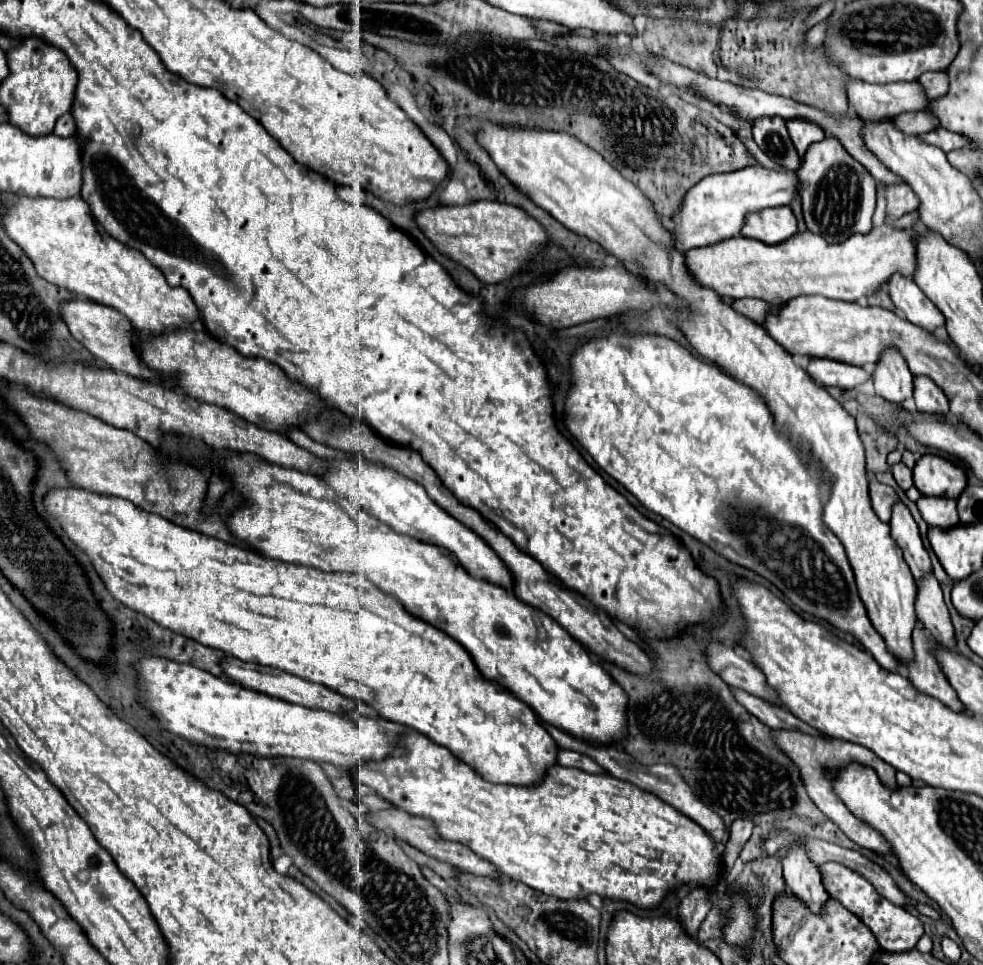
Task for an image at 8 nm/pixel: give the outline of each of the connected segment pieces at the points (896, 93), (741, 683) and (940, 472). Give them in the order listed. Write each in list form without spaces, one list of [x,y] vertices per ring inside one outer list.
[[[855,79],[847,83],[847,95],[849,105],[853,105],[865,121],[879,121],[909,111],[925,111],[929,107],[929,99],[919,81],[871,85]]]
[[[711,643],[707,649],[707,659],[711,669],[731,687],[743,689],[771,705],[779,705],[779,697],[775,689],[767,685],[767,679],[759,667],[741,659],[731,647],[721,643]]]
[[[923,455],[913,467],[913,481],[921,495],[955,499],[965,489],[967,475],[959,465],[939,455]]]

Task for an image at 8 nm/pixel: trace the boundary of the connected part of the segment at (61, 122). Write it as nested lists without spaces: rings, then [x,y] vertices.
[[[65,113],[65,115],[61,115],[59,119],[57,119],[57,125],[55,125],[55,135],[59,135],[59,137],[69,137],[69,135],[75,135],[75,131],[77,131],[77,127],[75,127],[75,119],[73,119],[73,115],[71,113]]]

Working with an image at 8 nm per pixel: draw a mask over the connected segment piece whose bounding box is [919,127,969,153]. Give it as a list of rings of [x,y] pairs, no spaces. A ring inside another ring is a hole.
[[[943,127],[939,129],[933,129],[931,133],[925,133],[925,135],[919,135],[923,141],[931,143],[931,145],[937,145],[941,147],[945,153],[947,151],[953,151],[953,149],[961,149],[961,147],[967,147],[967,137],[965,135],[959,135],[959,133],[953,133],[953,131],[947,131]]]

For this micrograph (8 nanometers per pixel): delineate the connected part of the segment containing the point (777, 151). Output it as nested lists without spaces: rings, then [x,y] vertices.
[[[779,117],[757,119],[753,123],[753,139],[759,145],[759,149],[763,149],[777,165],[781,165],[785,169],[793,169],[793,171],[801,167],[801,157],[795,153],[795,145],[791,149],[791,137],[787,135],[787,127],[785,127],[785,121],[783,119],[779,119]]]

